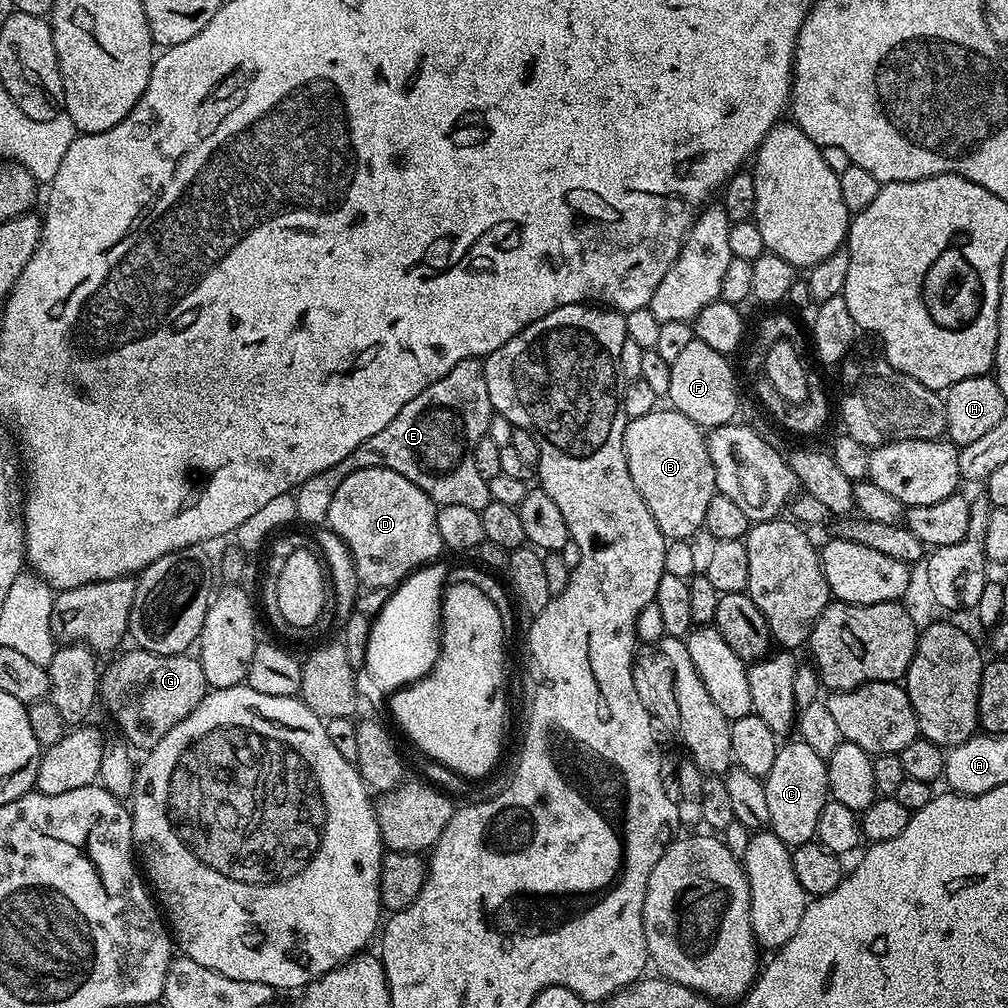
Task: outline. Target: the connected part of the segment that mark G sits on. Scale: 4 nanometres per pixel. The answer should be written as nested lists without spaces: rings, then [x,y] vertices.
[[[143,650],[131,651],[125,656],[117,655],[117,660],[103,669],[98,700],[108,707],[109,714],[124,731],[123,739],[133,749],[147,750],[158,746],[182,718],[189,716],[210,689],[195,655],[163,656]]]

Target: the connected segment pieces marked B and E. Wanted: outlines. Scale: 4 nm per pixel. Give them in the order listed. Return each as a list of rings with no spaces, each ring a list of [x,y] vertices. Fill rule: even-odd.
[[[660,406],[655,412],[629,419],[624,428],[624,453],[630,478],[638,494],[642,494],[642,502],[646,502],[650,514],[654,514],[654,522],[658,522],[658,530],[662,530],[662,534],[669,541],[691,541],[692,535],[703,529],[706,506],[710,506],[710,498],[717,495],[714,462],[710,462],[705,433],[694,422],[690,422],[686,414],[668,406]]]
[[[479,359],[460,360],[458,366],[454,366],[454,370],[438,378],[438,382],[428,384],[426,390],[418,394],[418,398],[406,402],[406,406],[398,410],[398,418],[394,418],[390,426],[378,430],[374,438],[366,438],[366,442],[362,442],[358,450],[354,450],[354,454],[346,454],[342,462],[322,470],[322,474],[314,474],[314,478],[306,478],[306,482],[298,485],[294,492],[296,520],[304,524],[323,525],[328,518],[330,502],[334,499],[334,490],[338,490],[338,486],[342,486],[342,481],[350,478],[354,470],[367,468],[389,468],[402,474],[402,478],[410,478],[410,482],[414,482],[414,486],[423,490],[437,506],[449,504],[482,511],[493,498],[488,489],[488,481],[482,478],[482,474],[478,474],[478,462],[473,449],[483,436],[489,435],[488,427],[491,426],[492,420],[494,421],[494,413],[490,402],[490,390],[486,386],[483,363]]]

